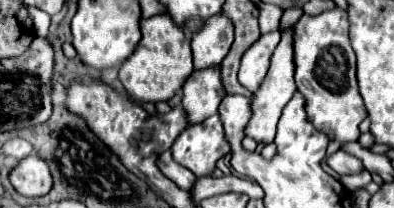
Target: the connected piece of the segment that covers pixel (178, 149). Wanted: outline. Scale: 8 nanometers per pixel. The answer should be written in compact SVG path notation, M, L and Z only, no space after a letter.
M217 115L205 119L201 125L189 125L171 147L175 161L193 171L197 177L211 175L217 161L229 151L225 131Z

